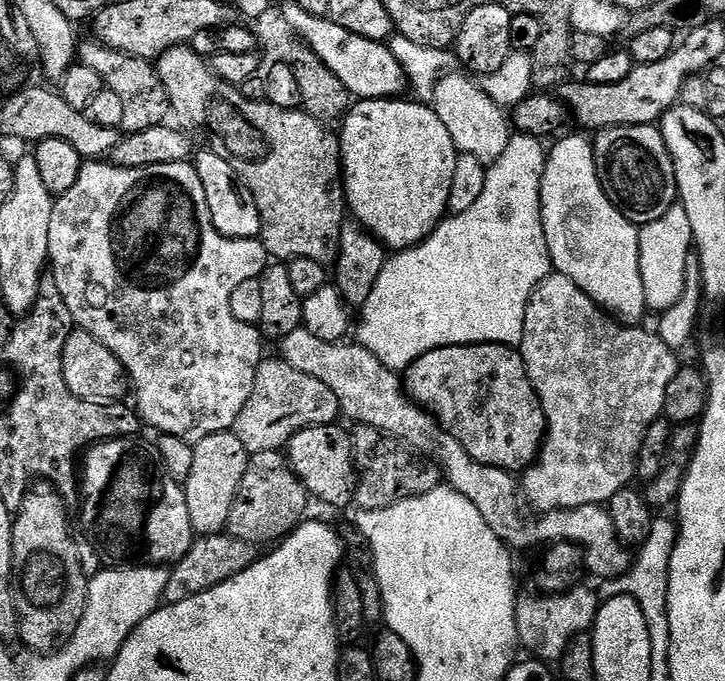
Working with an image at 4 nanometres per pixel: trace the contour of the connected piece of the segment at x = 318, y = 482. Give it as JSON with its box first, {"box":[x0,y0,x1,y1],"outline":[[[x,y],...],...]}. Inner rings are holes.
{"box":[286,423,356,508],"outline":[[[339,423],[323,424],[313,428],[304,428],[286,446],[288,465],[292,467],[292,472],[302,482],[304,489],[308,491],[309,497],[313,501],[321,500],[324,504],[329,504],[332,508],[344,508],[351,505],[356,498],[356,459],[352,449],[352,438],[349,429],[340,428]]]}

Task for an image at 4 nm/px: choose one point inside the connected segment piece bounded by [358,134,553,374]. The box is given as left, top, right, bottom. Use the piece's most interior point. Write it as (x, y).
(469, 282)

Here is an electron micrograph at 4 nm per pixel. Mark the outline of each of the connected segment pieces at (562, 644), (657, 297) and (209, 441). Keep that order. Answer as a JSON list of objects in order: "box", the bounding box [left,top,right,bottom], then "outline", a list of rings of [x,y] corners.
[{"box":[516,586,602,662],"outline":[[[585,586],[559,592],[556,596],[543,594],[521,595],[516,602],[516,625],[520,635],[520,648],[541,662],[558,662],[566,646],[578,634],[588,632],[600,609],[602,600]]]},{"box":[638,202,694,314],"outline":[[[678,202],[666,210],[658,222],[650,222],[640,228],[638,238],[638,266],[642,274],[642,290],[645,300],[653,313],[659,314],[670,310],[674,302],[682,296],[686,280],[686,258],[694,251],[690,218]]]},{"box":[182,430,249,537],"outline":[[[232,430],[210,434],[210,438],[202,438],[202,442],[195,444],[194,466],[182,487],[186,510],[190,510],[190,522],[197,537],[219,536],[227,529],[238,486],[242,486],[242,474],[246,474],[249,455],[246,446],[242,446]]]}]

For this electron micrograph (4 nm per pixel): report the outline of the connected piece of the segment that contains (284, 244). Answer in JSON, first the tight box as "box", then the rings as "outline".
{"box":[252,110,346,266],"outline":[[[303,110],[278,114],[278,152],[274,150],[268,180],[252,182],[254,202],[260,215],[260,239],[276,262],[314,258],[325,266],[335,265],[340,231],[346,219],[344,181],[340,166],[340,141]]]}

